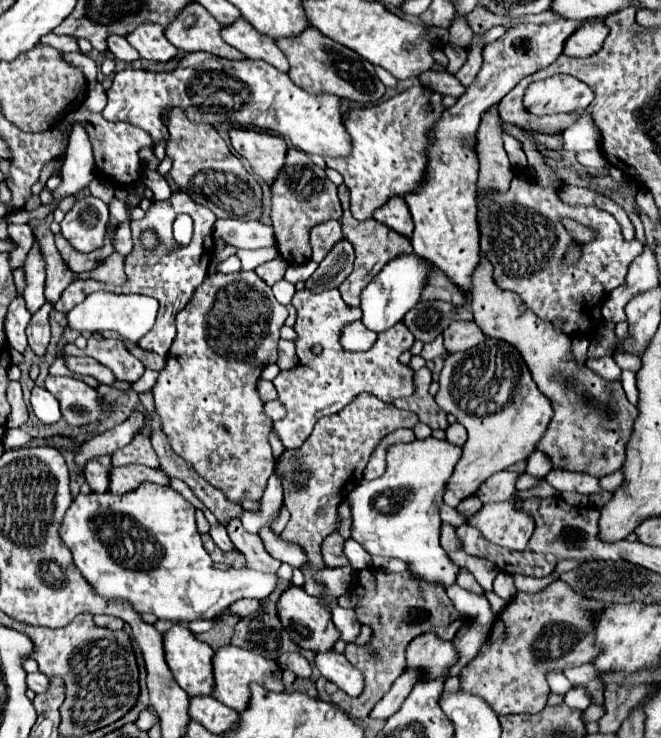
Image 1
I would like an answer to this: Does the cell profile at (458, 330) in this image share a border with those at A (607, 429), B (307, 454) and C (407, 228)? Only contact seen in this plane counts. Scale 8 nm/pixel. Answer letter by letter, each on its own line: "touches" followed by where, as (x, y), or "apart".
A: touches (479, 328)
B: apart
C: apart

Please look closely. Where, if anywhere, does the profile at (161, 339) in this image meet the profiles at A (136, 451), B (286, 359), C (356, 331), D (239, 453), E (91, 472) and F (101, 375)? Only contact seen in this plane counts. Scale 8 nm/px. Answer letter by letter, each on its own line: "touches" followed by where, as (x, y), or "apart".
A: apart
B: apart
C: apart
D: touches (181, 310)
E: apart
F: apart

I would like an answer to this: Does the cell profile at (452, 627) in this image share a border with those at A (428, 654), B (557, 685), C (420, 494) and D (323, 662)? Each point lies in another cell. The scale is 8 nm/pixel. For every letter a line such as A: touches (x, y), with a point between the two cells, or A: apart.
A: touches (419, 636)
B: apart
C: touches (426, 582)
D: touches (363, 677)

